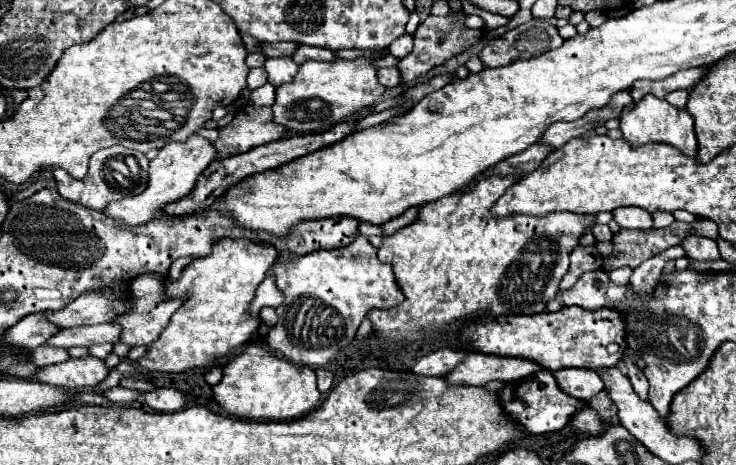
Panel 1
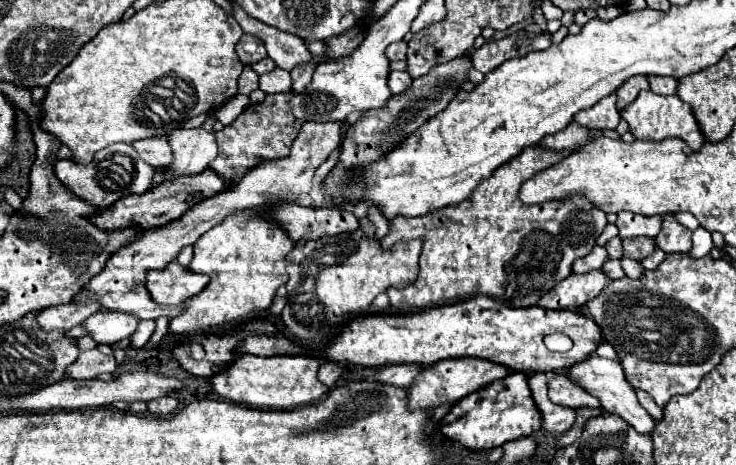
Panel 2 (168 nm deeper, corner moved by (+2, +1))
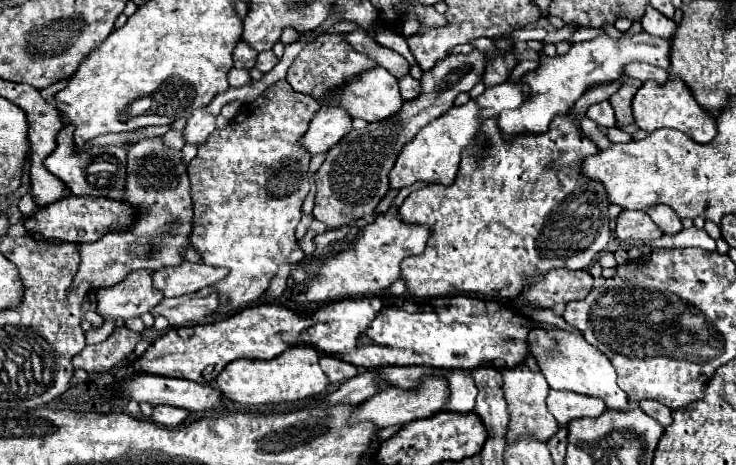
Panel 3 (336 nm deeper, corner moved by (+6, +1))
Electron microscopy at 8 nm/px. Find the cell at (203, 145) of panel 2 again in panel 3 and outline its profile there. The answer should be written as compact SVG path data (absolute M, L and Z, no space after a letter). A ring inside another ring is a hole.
M200 108L200 110L194 110L194 114L188 118L188 124L186 128L182 130L184 134L184 140L188 144L194 144L194 146L200 146L202 142L208 140L208 136L216 130L216 118L206 110L206 108Z

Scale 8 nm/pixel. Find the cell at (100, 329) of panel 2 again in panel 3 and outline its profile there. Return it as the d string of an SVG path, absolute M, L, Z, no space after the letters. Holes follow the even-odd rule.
M130 272L120 284L96 292L96 312L104 320L130 320L146 314L162 300L162 294L152 288L152 272Z

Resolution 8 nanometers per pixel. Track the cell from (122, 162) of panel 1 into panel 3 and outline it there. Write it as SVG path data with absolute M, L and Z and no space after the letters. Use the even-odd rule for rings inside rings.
M64 126L56 138L56 150L46 158L46 168L60 178L74 196L104 196L120 200L126 186L126 148L120 146L92 146L78 150L72 142L74 126Z

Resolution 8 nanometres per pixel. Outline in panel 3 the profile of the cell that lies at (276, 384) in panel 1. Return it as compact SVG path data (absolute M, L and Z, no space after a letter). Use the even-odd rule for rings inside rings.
M310 346L290 348L274 360L234 360L218 374L216 382L224 398L246 406L306 400L310 396L324 394L330 384L318 364L318 352Z

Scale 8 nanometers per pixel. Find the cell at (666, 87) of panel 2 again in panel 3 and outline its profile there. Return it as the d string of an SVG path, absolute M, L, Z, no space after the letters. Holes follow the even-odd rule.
M632 62L626 66L626 76L630 78L636 78L636 80L654 80L658 84L664 84L668 80L668 72L658 68L658 66L652 66L652 64L644 64L644 62Z

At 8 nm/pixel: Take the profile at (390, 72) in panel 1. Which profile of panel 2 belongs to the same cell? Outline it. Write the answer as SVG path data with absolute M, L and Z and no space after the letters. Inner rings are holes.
M390 72L390 80L388 86L392 90L392 94L402 94L410 88L412 84L412 76L408 72Z

